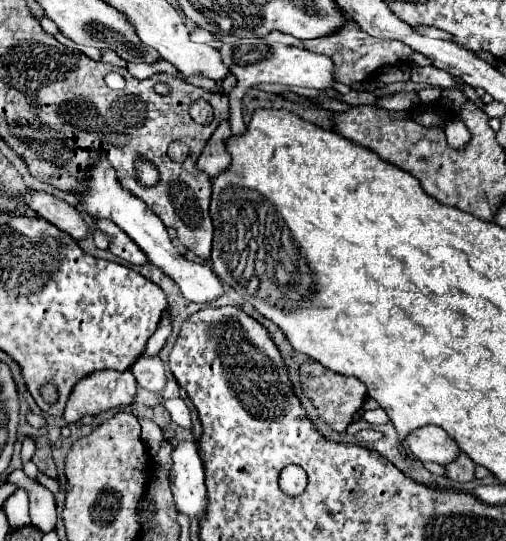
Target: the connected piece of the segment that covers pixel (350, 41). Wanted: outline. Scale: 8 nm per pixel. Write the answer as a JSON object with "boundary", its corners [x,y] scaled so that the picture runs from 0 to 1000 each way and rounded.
{"boundary":[[[686,37],[686,44],[658,67],[603,74],[599,81],[611,96],[626,96],[626,100],[642,100],[642,104],[658,107],[662,148],[674,155],[690,155],[690,159],[702,152],[717,152],[725,144],[733,144],[749,126],[781,122],[785,115],[804,111],[808,100],[816,96],[816,92],[808,92],[808,85],[800,85],[785,74],[757,74],[757,70],[737,70],[737,67],[721,63],[698,37]]]}

